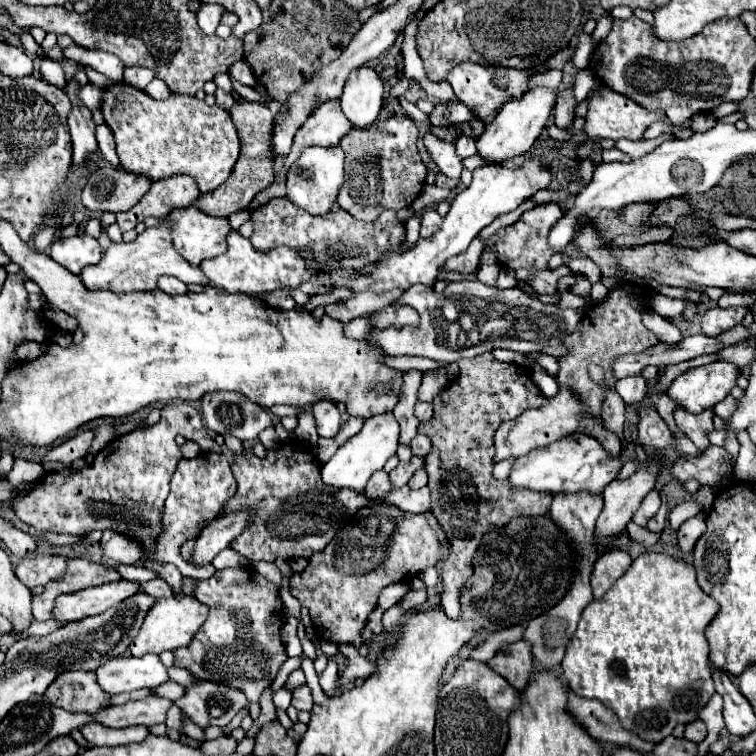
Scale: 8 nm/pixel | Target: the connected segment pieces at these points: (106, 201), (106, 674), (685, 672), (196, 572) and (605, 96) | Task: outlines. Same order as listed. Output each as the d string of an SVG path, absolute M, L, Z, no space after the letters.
M103 166L89 176L83 188L83 204L93 212L125 212L145 196L149 186L151 180L141 174Z
M147 654L141 658L113 658L99 666L95 674L99 686L109 694L133 692L139 688L157 688L171 680L167 666L157 654Z
M659 552L641 554L603 598L585 606L561 662L563 676L577 696L601 700L619 716L625 730L637 734L645 742L659 744L677 724L695 722L699 710L715 694L705 628L717 612L719 604L699 588L693 564L679 562Z
M201 452L199 456L195 456L191 460L183 458L177 464L177 470L171 478L171 492L167 496L165 510L163 510L165 536L157 544L155 560L175 564L179 568L179 572L183 576L189 576L189 578L209 578L213 572L216 572L212 564L194 565L185 562L181 558L179 550L183 540L197 538L199 532L209 524L209 520L215 520L221 514L225 502L235 496L235 490L237 490L237 482L233 478L231 466L223 454Z
M603 86L599 90L597 96L593 96L589 100L589 110L587 110L587 116L585 116L585 132L591 136L591 138L611 138L611 140L619 140L619 138L627 138L627 140L643 140L643 134L645 130L653 124L653 122L659 122L661 118L665 118L665 112L663 110L649 110L635 104L631 98Z

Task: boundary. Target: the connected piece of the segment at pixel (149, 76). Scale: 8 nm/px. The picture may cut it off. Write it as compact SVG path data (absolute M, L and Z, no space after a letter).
M141 66L125 68L125 82L139 88L139 90L143 90L153 78L155 78L153 70L147 70L147 68L141 68Z

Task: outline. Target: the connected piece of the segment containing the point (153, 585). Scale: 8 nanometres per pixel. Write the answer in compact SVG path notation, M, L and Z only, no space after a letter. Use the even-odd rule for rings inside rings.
M155 578L155 580L141 583L139 591L147 592L147 594L151 594L155 598L169 598L171 596L169 584L165 580L161 580L161 578Z

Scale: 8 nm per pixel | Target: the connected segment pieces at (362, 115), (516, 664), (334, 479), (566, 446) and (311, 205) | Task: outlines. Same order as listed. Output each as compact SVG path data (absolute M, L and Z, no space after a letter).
M359 68L351 72L343 96L341 108L343 114L355 128L369 128L381 110L383 104L383 80L375 72L375 68Z
M525 640L513 642L499 650L495 658L487 662L489 668L493 668L497 674L501 674L513 688L523 692L523 688L529 684L533 674L533 658L531 658L531 644Z
M391 412L367 418L361 432L349 438L333 454L333 458L327 464L323 464L321 468L323 482L333 488L351 488L355 492L363 492L371 474L381 470L383 464L397 452L397 442L399 442L399 424Z
M577 436L577 438L565 438L557 440L555 444L547 444L543 448L535 448L525 456L519 456L511 468L509 482L517 488L529 488L549 494L571 494L571 492L591 492L591 494L603 494L603 488L617 476L621 470L621 460L611 458L603 446L589 436Z
M311 146L305 148L303 154L299 156L299 160L295 162L295 168L287 172L287 198L307 210L313 216L325 216L327 212L331 212L333 204L337 202L337 194L339 194L339 186L343 186L343 170L345 164L345 156L341 146L337 148L319 148L319 146Z

